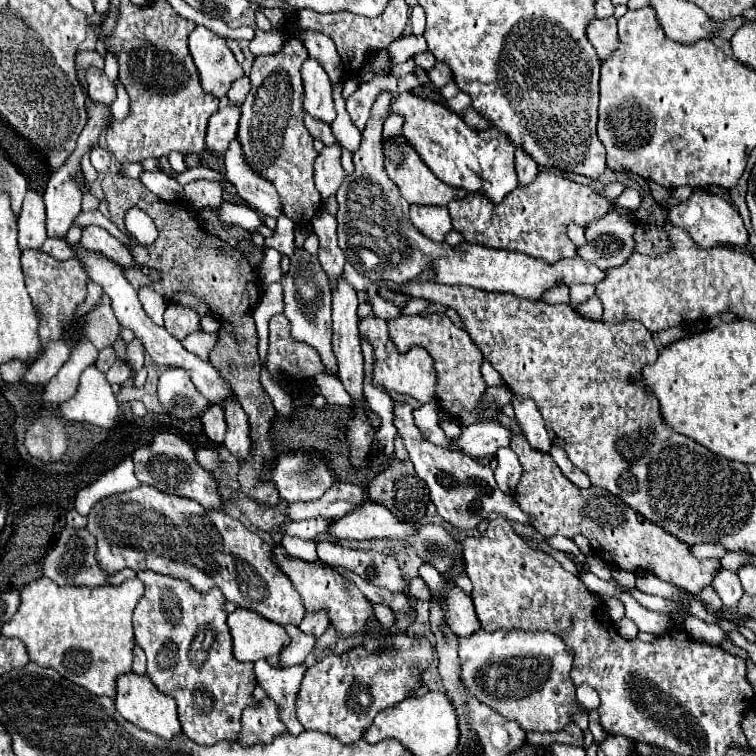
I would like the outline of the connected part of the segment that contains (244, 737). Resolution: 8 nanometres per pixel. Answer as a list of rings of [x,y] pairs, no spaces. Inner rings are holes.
[[[271,698],[261,700],[257,706],[245,708],[241,716],[241,732],[237,740],[245,746],[269,744],[275,736],[285,734],[287,728],[279,718],[279,708]]]

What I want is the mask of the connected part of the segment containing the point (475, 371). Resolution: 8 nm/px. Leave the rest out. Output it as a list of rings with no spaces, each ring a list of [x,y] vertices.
[[[429,314],[429,316],[399,316],[395,320],[389,320],[389,336],[395,342],[395,346],[405,352],[411,346],[425,346],[429,354],[435,360],[435,370],[437,370],[437,402],[447,410],[449,414],[455,414],[463,426],[473,424],[481,418],[495,418],[497,410],[489,410],[485,416],[481,416],[475,408],[487,388],[487,384],[481,378],[481,362],[483,354],[475,346],[475,342],[461,328],[453,326],[453,322],[445,314]]]

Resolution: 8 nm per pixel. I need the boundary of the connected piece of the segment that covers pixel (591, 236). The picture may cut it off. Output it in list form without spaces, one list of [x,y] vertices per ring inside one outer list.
[[[615,210],[593,222],[585,230],[587,244],[579,250],[579,256],[593,262],[597,268],[619,268],[633,254],[633,234],[637,224],[635,214],[617,214]]]

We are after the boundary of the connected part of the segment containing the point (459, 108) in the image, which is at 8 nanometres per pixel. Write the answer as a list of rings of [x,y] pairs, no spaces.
[[[459,92],[455,98],[447,100],[447,106],[457,112],[457,114],[463,114],[467,108],[471,108],[471,98],[465,94],[465,92]]]

